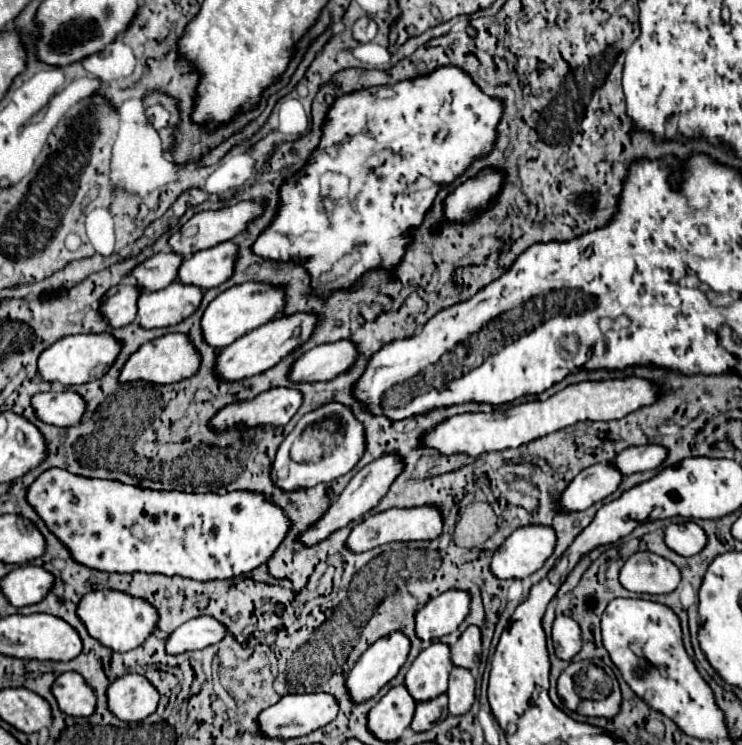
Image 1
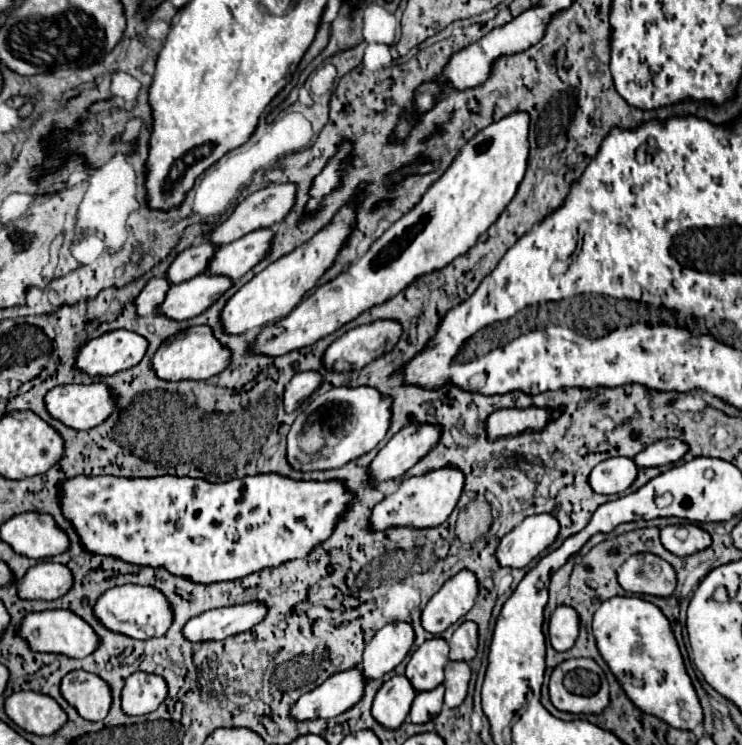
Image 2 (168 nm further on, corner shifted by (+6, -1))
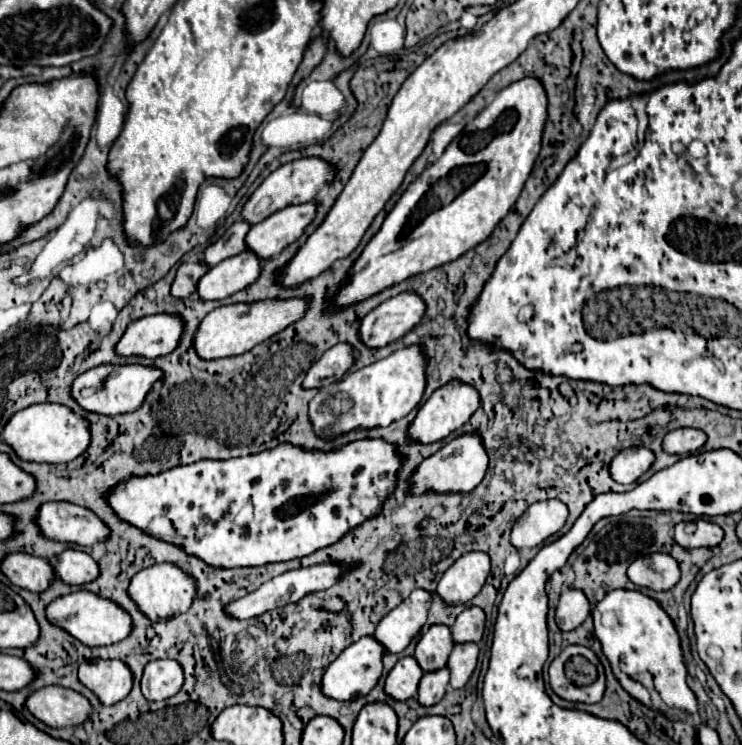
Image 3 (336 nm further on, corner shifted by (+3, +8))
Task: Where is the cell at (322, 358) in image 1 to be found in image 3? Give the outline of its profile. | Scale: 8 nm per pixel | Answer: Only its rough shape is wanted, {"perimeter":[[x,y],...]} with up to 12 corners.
{"perimeter":[[400,293],[360,321],[368,349],[386,347],[416,327],[422,299]]}

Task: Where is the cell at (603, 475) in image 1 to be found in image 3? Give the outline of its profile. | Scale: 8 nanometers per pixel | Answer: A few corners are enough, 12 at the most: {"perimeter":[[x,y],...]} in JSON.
{"perimeter":[[644,447],[622,449],[610,465],[616,483],[634,483],[654,461]]}

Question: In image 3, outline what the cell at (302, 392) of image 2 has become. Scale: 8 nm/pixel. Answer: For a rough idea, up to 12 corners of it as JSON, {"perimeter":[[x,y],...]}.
{"perimeter":[[338,343],[308,369],[302,387],[320,389],[350,369],[352,347]]}

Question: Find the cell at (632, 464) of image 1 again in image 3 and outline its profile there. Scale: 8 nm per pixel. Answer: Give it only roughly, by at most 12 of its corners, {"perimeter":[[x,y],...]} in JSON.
{"perimeter":[[674,429],[664,437],[666,453],[686,455],[706,443],[700,429]]}

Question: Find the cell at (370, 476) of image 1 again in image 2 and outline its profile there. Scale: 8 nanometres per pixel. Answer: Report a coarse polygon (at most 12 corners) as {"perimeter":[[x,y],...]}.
{"perimeter":[[439,424],[399,430],[369,466],[373,482],[413,468],[441,440]]}

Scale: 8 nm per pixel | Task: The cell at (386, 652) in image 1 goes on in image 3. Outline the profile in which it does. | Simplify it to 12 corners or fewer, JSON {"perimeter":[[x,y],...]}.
{"perimeter":[[412,591],[374,633],[402,653],[426,623],[430,593]]}

